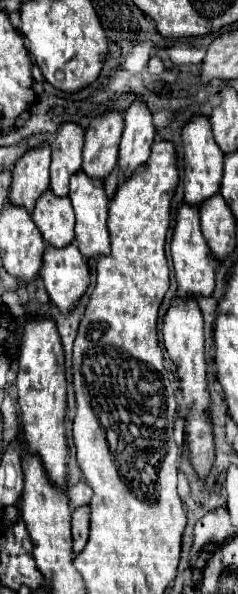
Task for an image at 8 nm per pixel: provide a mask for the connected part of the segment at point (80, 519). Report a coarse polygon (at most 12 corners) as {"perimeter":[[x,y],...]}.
{"perimeter":[[88,506],[72,512],[72,554],[88,542]]}

